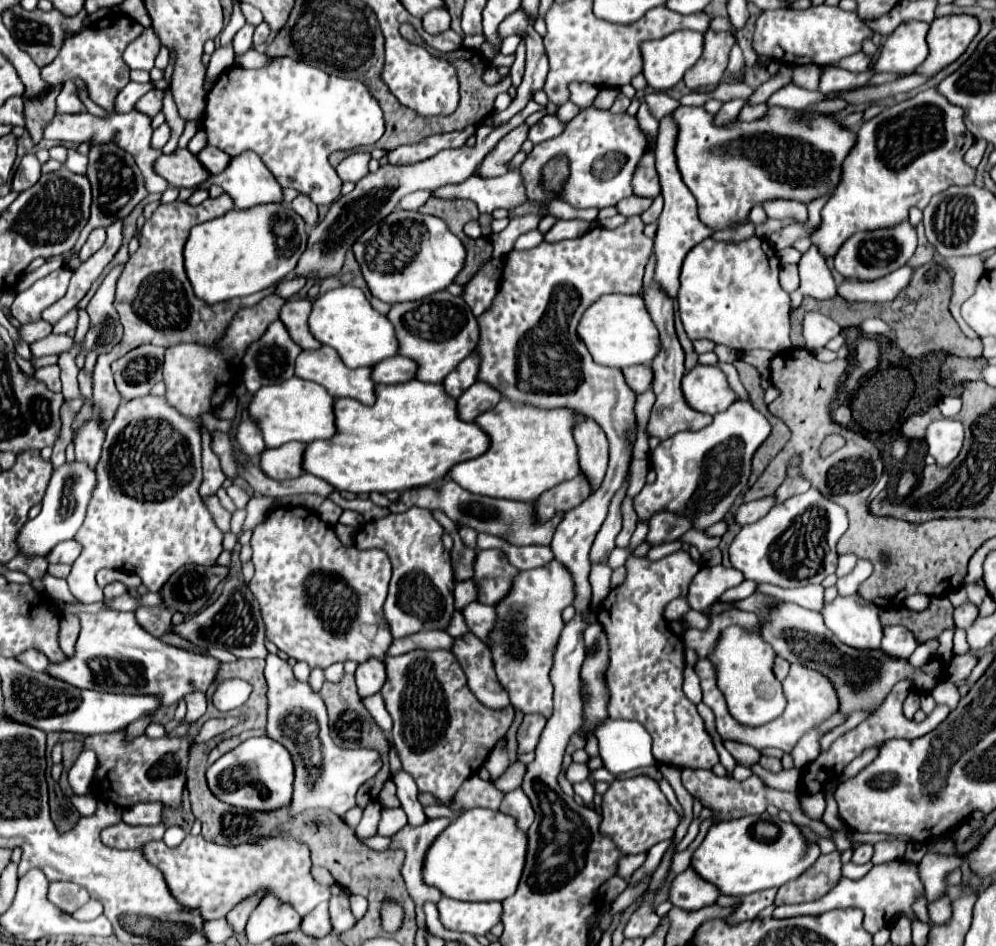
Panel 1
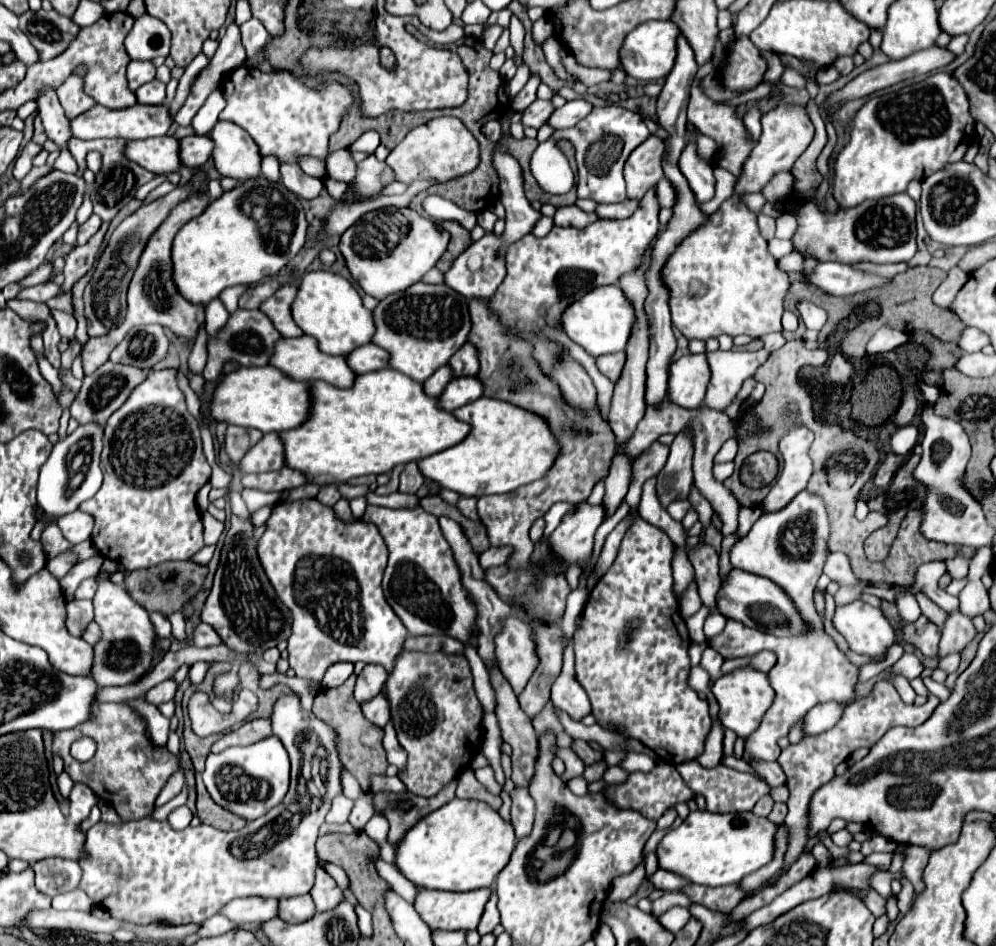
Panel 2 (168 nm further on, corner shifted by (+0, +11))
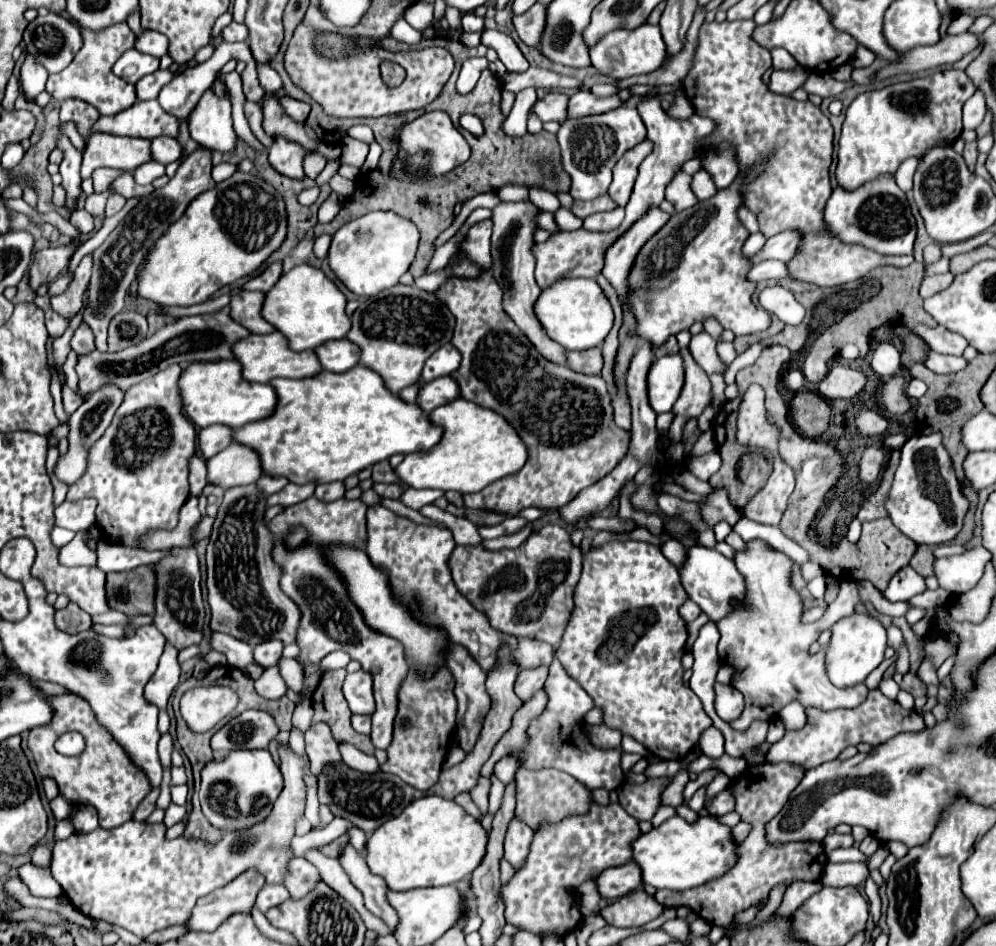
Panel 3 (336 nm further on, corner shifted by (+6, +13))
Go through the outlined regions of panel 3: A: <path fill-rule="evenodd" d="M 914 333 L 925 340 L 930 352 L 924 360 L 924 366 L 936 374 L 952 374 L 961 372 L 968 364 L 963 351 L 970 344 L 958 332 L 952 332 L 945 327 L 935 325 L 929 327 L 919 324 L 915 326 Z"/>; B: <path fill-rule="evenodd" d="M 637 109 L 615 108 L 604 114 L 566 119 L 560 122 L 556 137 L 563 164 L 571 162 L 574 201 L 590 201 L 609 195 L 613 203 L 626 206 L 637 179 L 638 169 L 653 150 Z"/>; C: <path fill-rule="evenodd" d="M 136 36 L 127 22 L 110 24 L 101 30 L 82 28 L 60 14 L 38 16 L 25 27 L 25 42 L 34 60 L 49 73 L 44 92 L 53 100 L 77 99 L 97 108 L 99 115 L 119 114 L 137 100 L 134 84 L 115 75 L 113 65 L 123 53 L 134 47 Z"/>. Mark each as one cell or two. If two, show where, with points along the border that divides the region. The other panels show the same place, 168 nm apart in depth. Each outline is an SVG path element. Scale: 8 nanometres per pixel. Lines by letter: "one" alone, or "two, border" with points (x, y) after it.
A: two, border (930, 351), (946, 354), (962, 355)
B: two, border (645, 139), (631, 147), (614, 164), (611, 170), (612, 180), (608, 188), (608, 194)
C: two, border (80, 27), (81, 45), (72, 60), (63, 69), (49, 73)

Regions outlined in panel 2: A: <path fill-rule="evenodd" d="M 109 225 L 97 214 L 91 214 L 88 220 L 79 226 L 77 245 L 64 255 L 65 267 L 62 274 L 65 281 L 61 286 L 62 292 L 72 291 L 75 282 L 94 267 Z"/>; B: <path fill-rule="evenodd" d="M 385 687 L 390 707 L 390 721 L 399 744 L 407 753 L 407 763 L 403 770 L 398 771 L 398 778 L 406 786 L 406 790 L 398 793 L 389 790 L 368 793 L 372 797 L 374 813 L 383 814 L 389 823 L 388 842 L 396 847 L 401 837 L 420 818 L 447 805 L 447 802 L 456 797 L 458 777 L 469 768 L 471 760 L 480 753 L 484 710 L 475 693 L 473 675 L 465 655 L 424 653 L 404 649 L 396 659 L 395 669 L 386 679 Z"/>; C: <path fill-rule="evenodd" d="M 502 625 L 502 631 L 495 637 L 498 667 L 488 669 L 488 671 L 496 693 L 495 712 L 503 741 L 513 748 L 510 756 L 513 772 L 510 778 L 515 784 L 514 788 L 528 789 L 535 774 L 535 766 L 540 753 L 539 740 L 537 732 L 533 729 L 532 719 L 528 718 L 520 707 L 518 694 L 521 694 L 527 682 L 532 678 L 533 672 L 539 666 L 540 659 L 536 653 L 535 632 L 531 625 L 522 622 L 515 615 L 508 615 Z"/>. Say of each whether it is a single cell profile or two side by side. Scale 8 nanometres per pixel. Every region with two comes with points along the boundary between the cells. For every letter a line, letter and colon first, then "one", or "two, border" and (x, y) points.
A: two, border (103, 221), (84, 244), (77, 245)
B: two, border (457, 777), (454, 777), (429, 797), (415, 794), (408, 788), (406, 789)
C: two, border (498, 667), (500, 673), (517, 695)

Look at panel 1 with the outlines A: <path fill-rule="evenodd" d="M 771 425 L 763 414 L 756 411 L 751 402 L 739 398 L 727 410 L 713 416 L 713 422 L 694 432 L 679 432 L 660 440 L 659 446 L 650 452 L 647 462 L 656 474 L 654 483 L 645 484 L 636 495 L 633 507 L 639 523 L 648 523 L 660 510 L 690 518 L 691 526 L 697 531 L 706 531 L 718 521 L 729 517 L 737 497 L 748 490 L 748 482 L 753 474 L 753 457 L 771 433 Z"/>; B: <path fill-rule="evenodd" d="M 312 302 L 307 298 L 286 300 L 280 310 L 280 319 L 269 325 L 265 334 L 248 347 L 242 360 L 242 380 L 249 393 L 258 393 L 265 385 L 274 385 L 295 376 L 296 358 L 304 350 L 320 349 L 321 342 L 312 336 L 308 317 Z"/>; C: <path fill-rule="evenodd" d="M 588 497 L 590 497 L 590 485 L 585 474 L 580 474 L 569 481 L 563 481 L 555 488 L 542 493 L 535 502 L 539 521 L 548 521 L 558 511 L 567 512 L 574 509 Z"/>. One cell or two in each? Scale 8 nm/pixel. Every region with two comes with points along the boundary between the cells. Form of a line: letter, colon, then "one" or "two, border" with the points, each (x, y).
A: one
B: two, border (279, 320), (283, 323), (290, 337), (304, 349)
C: one

